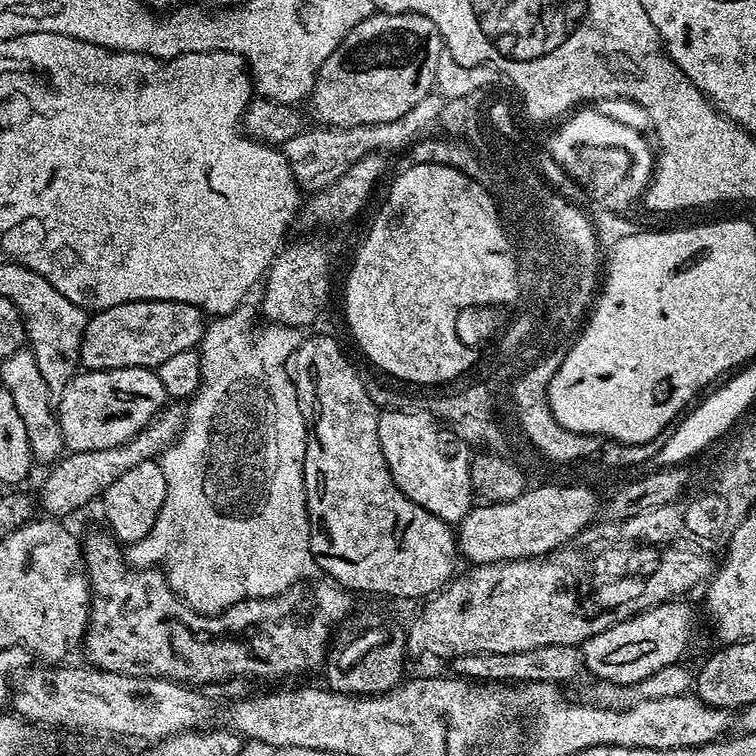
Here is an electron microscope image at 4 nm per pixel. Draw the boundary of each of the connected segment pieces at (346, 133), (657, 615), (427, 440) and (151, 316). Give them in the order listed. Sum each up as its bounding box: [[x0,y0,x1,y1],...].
[[282,95,444,190],[582,598,696,684],[376,410,474,526],[80,300,206,372]]

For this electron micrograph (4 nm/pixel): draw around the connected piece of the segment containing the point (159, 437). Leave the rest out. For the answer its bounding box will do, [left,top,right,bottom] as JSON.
[38,402,185,518]

